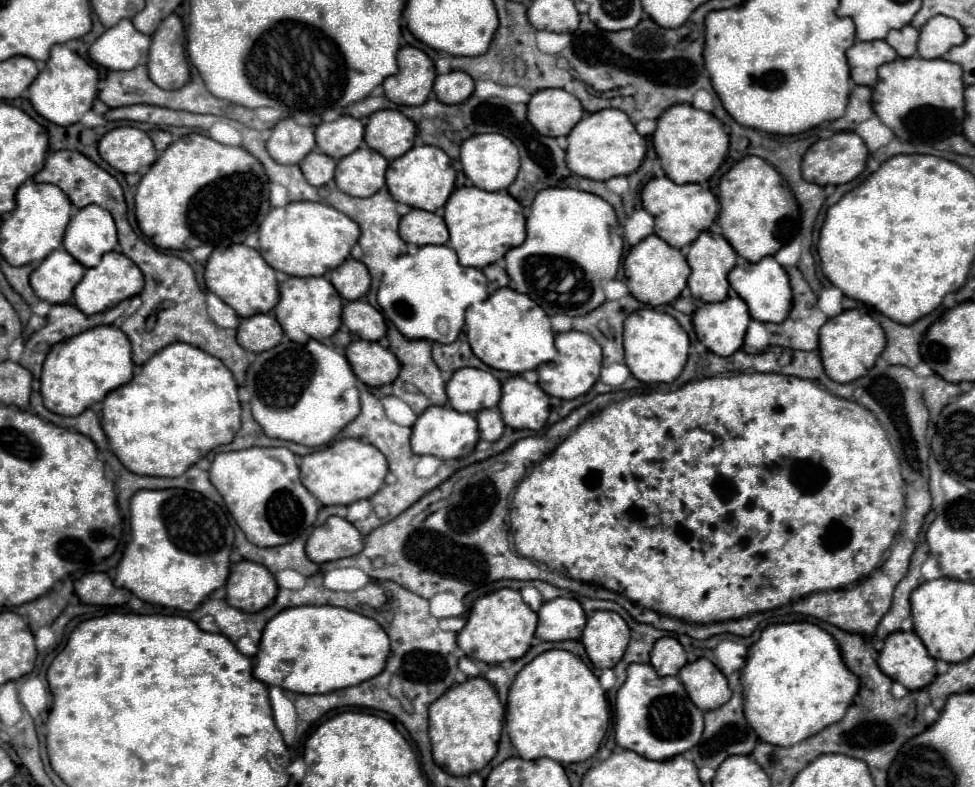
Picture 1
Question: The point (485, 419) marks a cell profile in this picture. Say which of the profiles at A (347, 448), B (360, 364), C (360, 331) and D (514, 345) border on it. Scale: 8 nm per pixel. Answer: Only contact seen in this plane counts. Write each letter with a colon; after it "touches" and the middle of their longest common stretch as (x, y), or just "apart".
A: apart
B: apart
C: apart
D: apart

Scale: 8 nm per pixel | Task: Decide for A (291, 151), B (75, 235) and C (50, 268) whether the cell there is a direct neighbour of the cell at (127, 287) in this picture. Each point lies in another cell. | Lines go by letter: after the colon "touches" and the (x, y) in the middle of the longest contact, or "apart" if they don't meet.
A: apart
B: touches (101, 259)
C: touches (76, 284)

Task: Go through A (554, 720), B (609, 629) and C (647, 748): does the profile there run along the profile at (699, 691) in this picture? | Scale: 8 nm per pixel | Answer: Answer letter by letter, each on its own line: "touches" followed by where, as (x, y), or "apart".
A: apart
B: apart
C: touches (689, 695)

